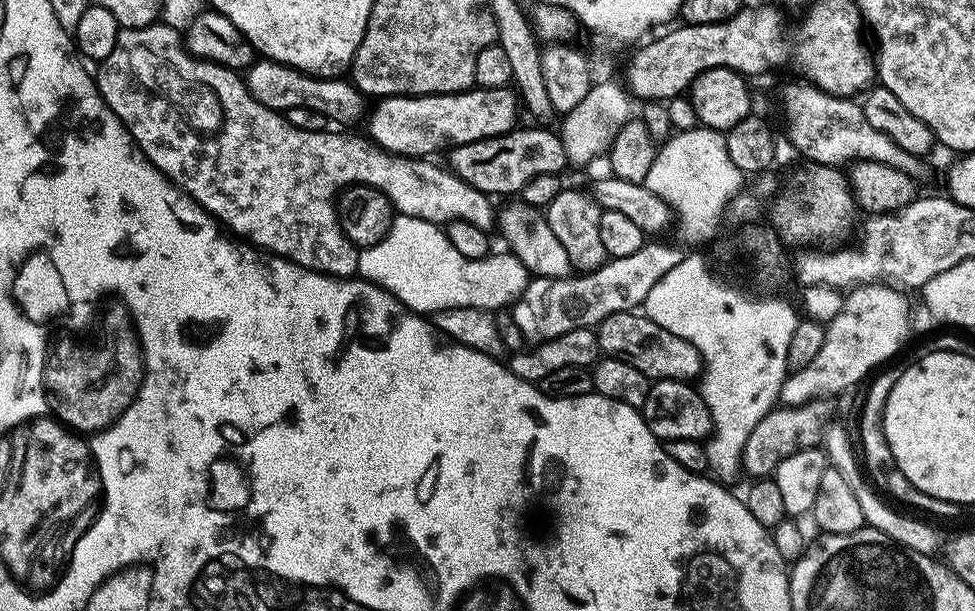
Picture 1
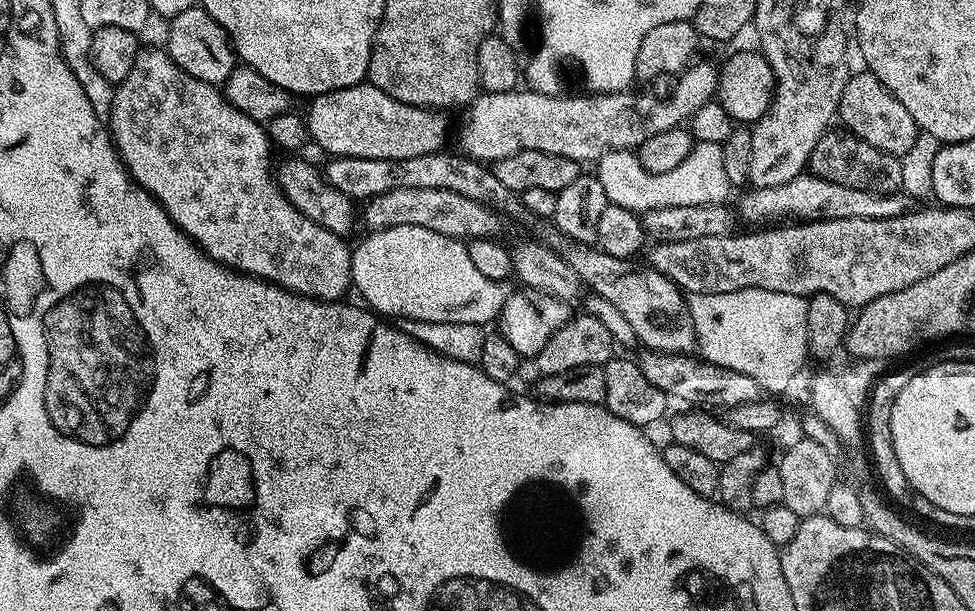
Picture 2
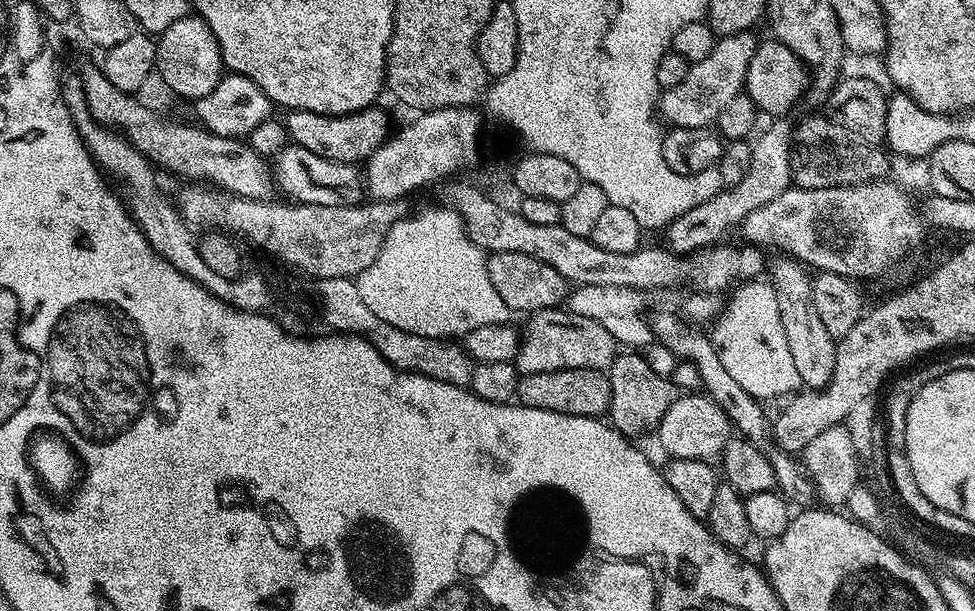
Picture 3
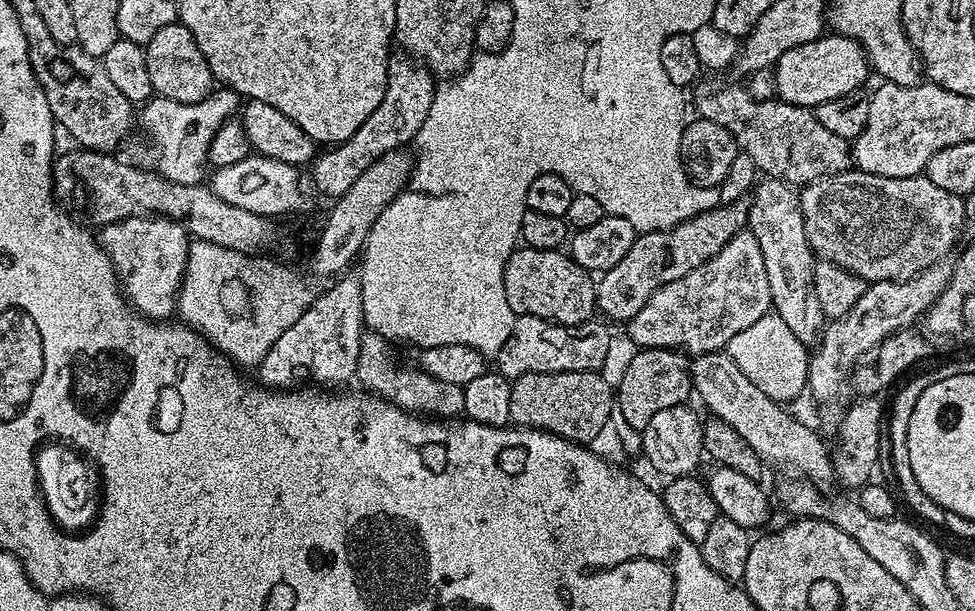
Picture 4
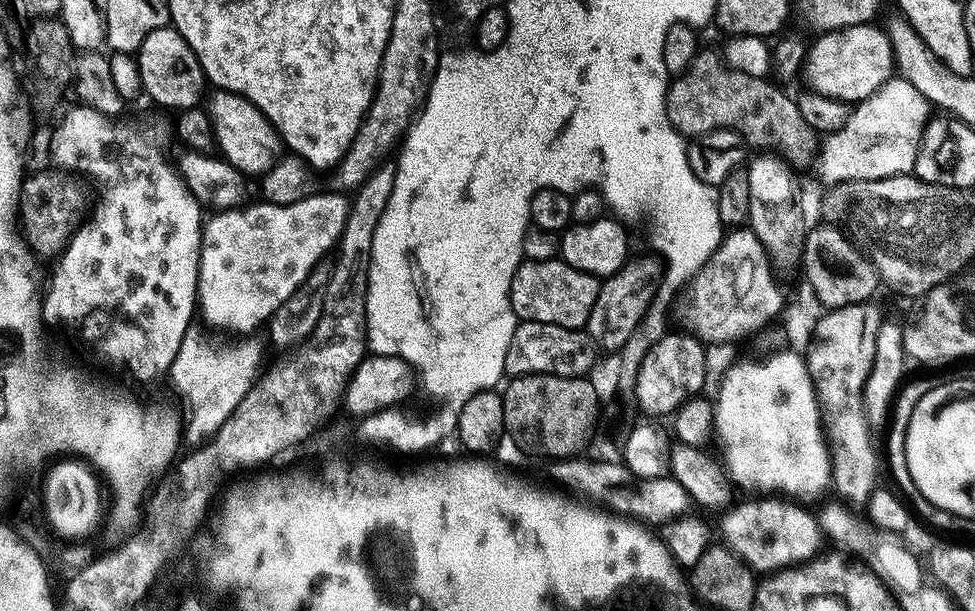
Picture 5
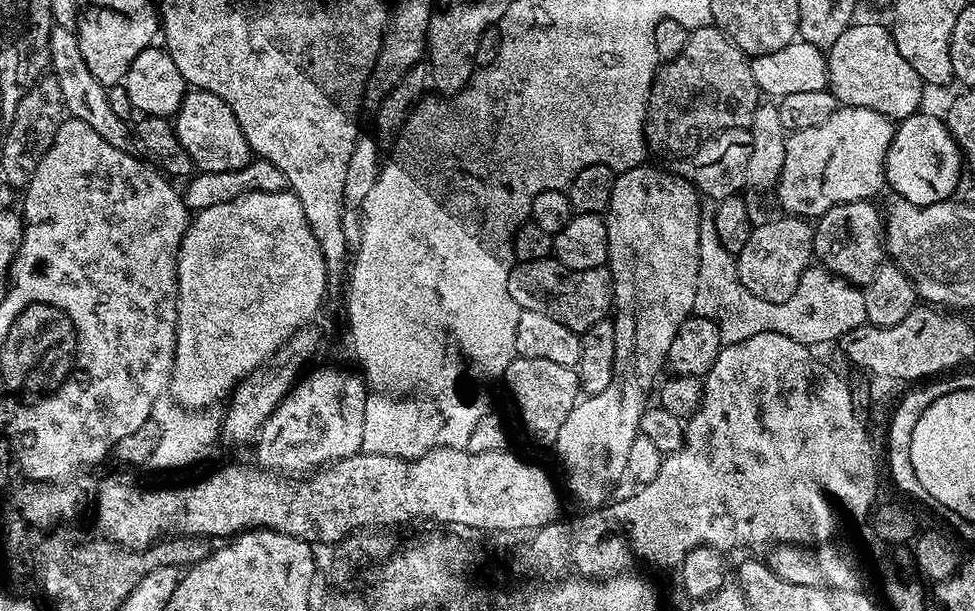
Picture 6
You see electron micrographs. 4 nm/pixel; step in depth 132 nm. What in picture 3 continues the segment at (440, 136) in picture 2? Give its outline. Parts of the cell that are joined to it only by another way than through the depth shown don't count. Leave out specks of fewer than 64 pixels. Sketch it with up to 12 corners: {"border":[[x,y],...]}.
{"border":[[380,106],[345,116],[287,113],[291,143],[367,161],[390,135]]}

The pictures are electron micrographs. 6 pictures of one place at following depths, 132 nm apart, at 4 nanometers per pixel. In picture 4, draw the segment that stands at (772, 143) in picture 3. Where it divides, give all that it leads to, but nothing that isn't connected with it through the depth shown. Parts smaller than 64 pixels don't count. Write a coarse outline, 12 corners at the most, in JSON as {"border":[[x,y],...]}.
{"border":[[747,199],[639,233],[599,277],[596,307],[632,320],[654,290],[714,258]]}

